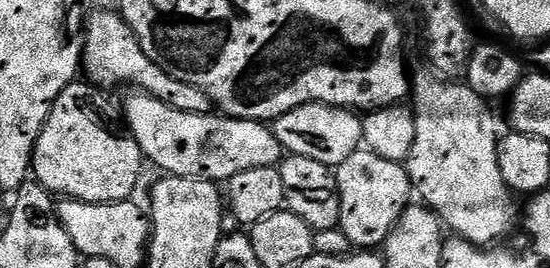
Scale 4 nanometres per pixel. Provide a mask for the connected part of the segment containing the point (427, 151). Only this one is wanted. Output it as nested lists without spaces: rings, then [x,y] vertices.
[[[426,70],[427,72],[414,73],[411,80],[411,91],[409,93],[409,104],[415,114],[415,121],[417,122],[417,138],[413,138],[413,150],[409,154],[409,158],[405,161],[407,169],[407,176],[411,180],[411,187],[414,195],[418,197],[422,203],[431,208],[436,216],[443,221],[448,229],[451,228],[456,237],[461,240],[468,240],[471,244],[478,244],[480,246],[491,246],[499,240],[507,231],[510,230],[513,224],[513,212],[515,210],[516,197],[513,195],[510,188],[504,184],[501,178],[501,166],[497,166],[497,146],[499,145],[499,137],[501,135],[500,129],[495,129],[495,116],[491,113],[491,108],[486,99],[478,96],[472,88],[467,87],[463,82],[452,82],[450,79],[444,78],[442,75],[436,74],[434,71]]]

